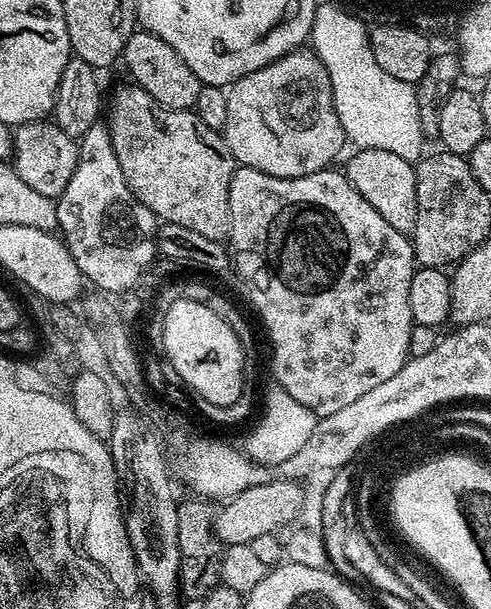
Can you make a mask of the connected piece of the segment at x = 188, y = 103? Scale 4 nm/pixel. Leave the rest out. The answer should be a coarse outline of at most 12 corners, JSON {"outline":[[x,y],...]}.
{"outline":[[145,30],[120,64],[168,110],[191,111],[204,87],[184,60]]}

